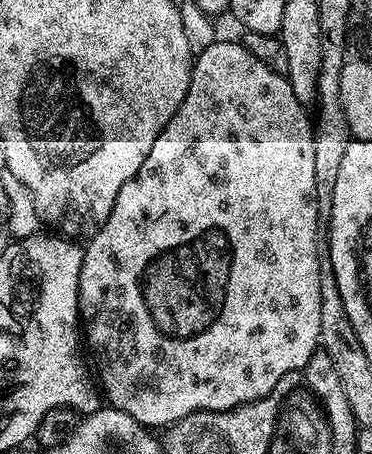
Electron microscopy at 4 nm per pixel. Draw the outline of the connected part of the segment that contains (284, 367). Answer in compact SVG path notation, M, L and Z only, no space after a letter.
M218 39L213 45L206 49L200 50L196 54L191 71L191 79L187 87L187 93L180 107L175 111L170 120L161 128L161 133L151 143L151 149L143 159L139 171L131 179L127 179L121 187L115 199L113 210L108 219L103 222L101 228L88 238L87 244L83 249L83 263L79 271L79 295L77 304L79 306L79 321L83 326L83 337L93 348L93 353L97 356L97 369L101 372L101 381L99 377L99 389L103 394L104 400L112 408L119 411L127 411L131 419L138 421L140 425L146 427L168 427L174 425L179 419L183 419L191 413L198 413L203 409L209 411L221 411L223 409L233 409L237 405L246 405L252 401L258 401L260 397L267 397L272 394L273 390L278 388L290 375L304 370L306 363L311 359L313 353L318 352L321 344L321 332L319 331L319 303L321 302L321 262L322 258L317 257L317 188L315 187L315 139L313 138L313 121L307 114L306 106L301 104L301 100L295 95L288 77L284 73L271 71L267 63L259 63L251 51L245 49L244 44L233 41L224 41Z

